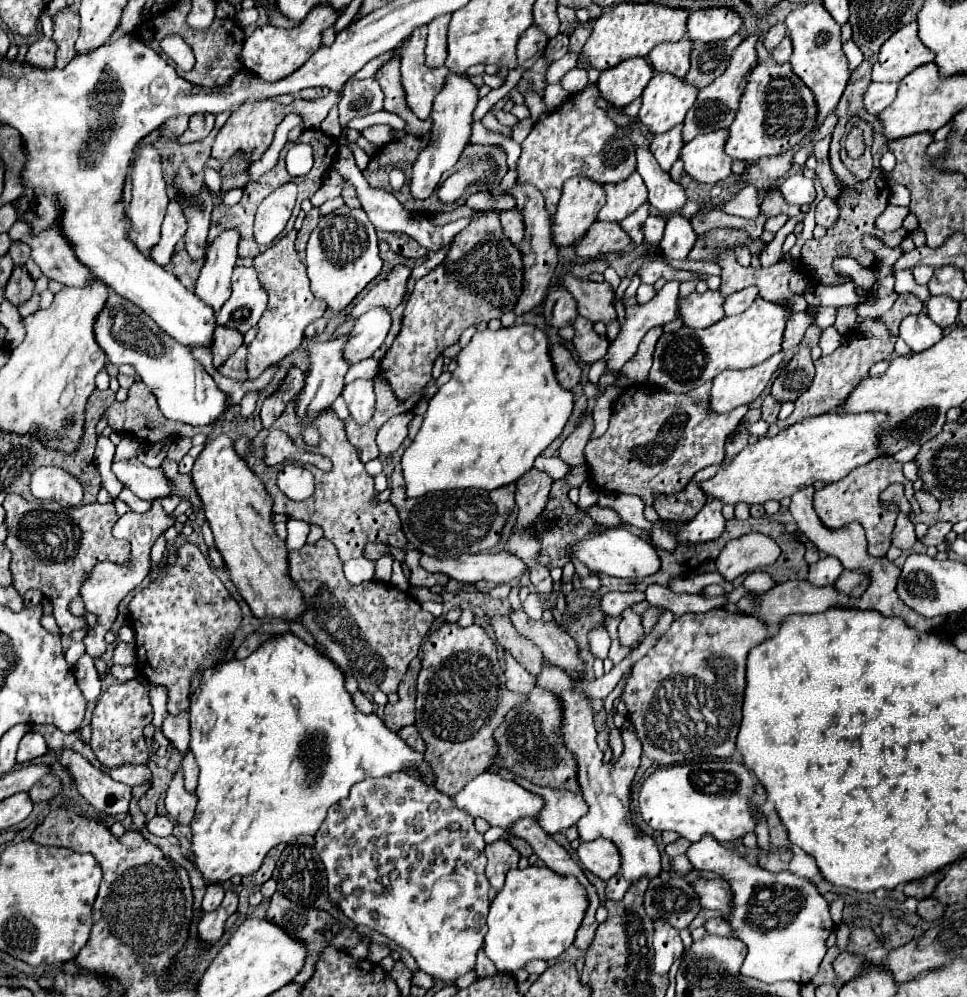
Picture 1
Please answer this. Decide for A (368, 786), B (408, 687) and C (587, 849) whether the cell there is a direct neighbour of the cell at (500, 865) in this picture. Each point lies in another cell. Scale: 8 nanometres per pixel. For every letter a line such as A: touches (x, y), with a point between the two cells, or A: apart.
A: touches (485, 868)
B: apart
C: apart

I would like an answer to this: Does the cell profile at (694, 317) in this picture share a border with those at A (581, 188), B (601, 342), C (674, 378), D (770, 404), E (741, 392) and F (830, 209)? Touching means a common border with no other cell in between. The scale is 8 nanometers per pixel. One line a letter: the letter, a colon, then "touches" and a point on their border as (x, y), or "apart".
A: apart
B: apart
C: touches (705, 327)
D: apart
E: apart
F: apart

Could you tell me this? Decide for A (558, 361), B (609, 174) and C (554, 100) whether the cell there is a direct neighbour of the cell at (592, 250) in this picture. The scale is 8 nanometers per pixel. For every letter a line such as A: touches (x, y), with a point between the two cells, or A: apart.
A: apart
B: apart
C: apart

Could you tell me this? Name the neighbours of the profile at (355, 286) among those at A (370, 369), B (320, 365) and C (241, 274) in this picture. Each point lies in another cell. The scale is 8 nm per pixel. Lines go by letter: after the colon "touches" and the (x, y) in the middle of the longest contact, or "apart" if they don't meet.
A: apart
B: apart
C: apart

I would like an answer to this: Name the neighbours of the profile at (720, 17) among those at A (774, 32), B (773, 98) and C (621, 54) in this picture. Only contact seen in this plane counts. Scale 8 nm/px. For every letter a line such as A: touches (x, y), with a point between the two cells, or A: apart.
A: apart
B: apart
C: touches (686, 24)

